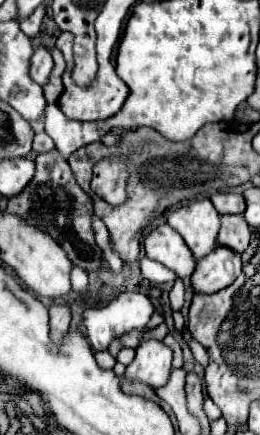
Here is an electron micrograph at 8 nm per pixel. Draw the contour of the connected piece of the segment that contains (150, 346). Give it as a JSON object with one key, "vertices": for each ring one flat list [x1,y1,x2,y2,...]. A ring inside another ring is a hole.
{"vertices":[[147,339,137,347,133,363,127,367,125,377,137,379,151,387,161,387,167,383,171,373,173,351,159,339]]}

